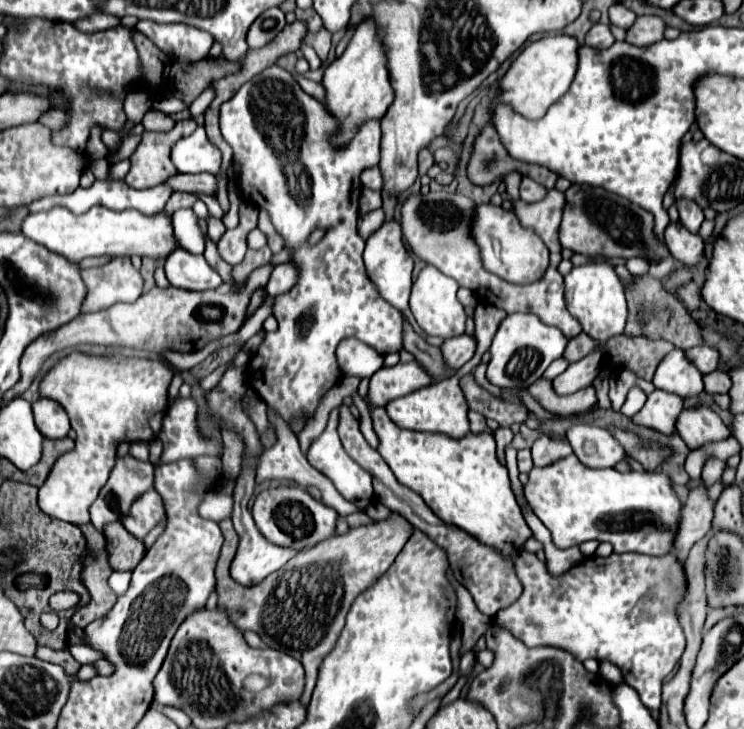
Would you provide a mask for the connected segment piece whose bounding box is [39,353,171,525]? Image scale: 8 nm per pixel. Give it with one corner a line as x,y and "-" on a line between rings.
71,353
63,357
41,381
41,397
51,397
61,403
71,419
71,427
77,431
75,449
61,455
49,473
49,479
39,489
39,507
45,515
69,521
75,525
91,523
89,507
97,499
101,487
115,467
115,453
119,443
153,441
163,427
163,417
167,413
167,389
171,383
171,369
161,361
149,359
125,359
125,357
89,357
83,353

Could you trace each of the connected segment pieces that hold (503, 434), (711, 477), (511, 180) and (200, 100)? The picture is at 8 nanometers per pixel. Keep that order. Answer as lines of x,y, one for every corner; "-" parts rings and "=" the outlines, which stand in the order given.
499,427
495,431
494,437
496,440
497,457
501,464
505,466
505,448
513,440
514,434
508,427
=
709,459
709,461
705,463
705,467
703,467
703,481
705,481
705,483
709,483
709,485
713,485
715,481
719,481
719,479
721,479
723,469
725,469
725,463
723,463
723,461
=
511,172
504,178
504,182
508,188
511,188
511,196
513,199
519,198
519,188
522,176
518,172
=
211,85
205,87
205,91
191,103
191,115
193,115
193,117
195,117
195,115
201,115
201,113
209,107
209,103
213,101
213,97
215,97
213,87
211,87

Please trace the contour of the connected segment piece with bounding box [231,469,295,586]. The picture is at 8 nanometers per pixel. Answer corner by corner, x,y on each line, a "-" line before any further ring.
241,469
241,475
237,477
237,483
235,483
235,491
233,491
233,499
235,499
235,507
233,507
233,517
235,519
235,529
241,537
239,541
239,549
237,549
237,555
231,563
231,577
244,586
252,586
261,583
267,577
271,575
273,571
281,569
293,555
295,551
289,551
285,547
279,547
279,545
273,545
269,543
261,531
257,529
251,513
247,511
247,503
253,495
253,489
255,489
255,471
249,471
249,469

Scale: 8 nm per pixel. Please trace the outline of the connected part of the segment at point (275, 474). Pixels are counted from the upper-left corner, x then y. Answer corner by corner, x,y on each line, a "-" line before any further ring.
267,407
267,417
269,417
269,423
273,425
273,429
275,429
277,441
275,441
275,445
273,445
271,449
265,451
265,459
261,459
261,469
257,469
256,471
256,483
260,484
263,479
293,479
293,481
297,481
303,489
307,489
309,485
315,485
315,487
321,491
321,495
323,495
323,503
329,505
329,507
333,507
341,517
347,517
347,515
351,515
351,513
359,513
361,509
359,509
355,503
345,501
345,499
337,493
337,489
333,487
333,483
329,483
329,479
327,479
325,475
321,475
317,469
313,469
313,467
309,465
309,461
303,457
303,453
301,453
301,449
299,449
299,441
297,441
295,433
291,431
289,423
287,423
285,419
281,419
281,415
279,415
273,407

